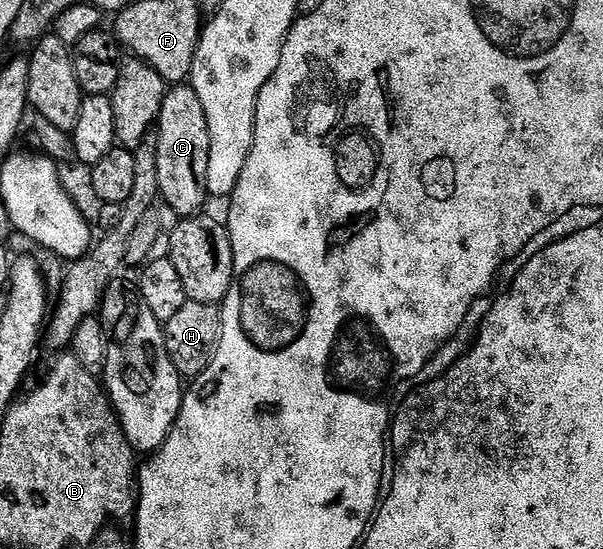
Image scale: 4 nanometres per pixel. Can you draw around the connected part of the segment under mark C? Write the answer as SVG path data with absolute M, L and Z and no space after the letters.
M188 83L170 87L163 98L155 125L157 161L159 162L160 199L178 217L196 216L207 201L207 166L209 165L209 131L203 102Z

